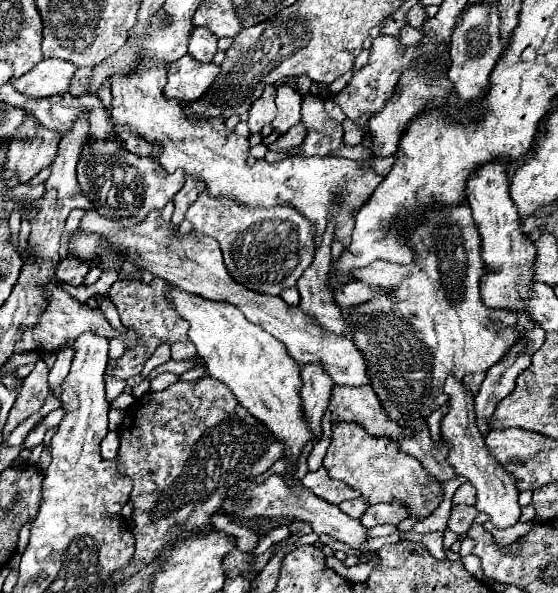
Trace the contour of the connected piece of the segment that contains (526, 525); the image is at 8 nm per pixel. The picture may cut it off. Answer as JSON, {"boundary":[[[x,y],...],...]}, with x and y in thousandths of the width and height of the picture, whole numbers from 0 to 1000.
{"boundary":[[[953,877],[937,882],[928,880],[925,885],[907,890],[905,894],[889,892],[882,882],[871,882],[867,890],[878,897],[894,916],[918,916],[918,912],[943,902],[959,885],[962,885],[962,879]]]}

